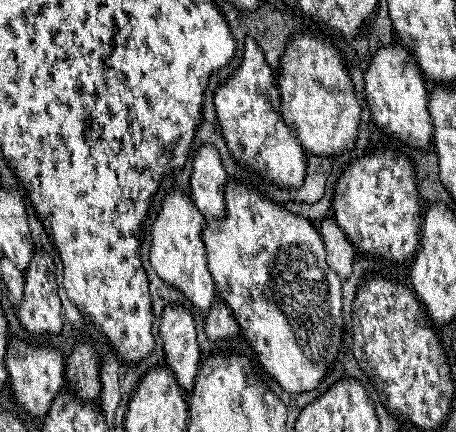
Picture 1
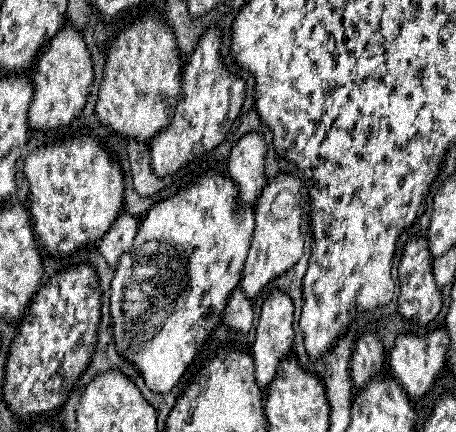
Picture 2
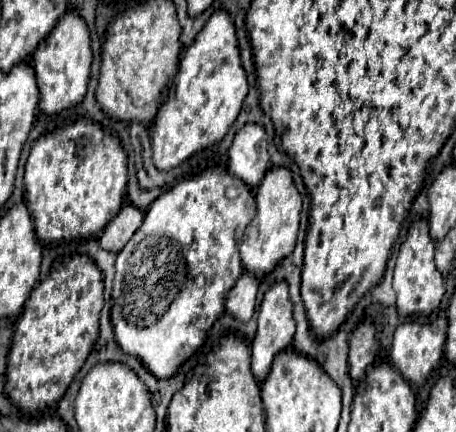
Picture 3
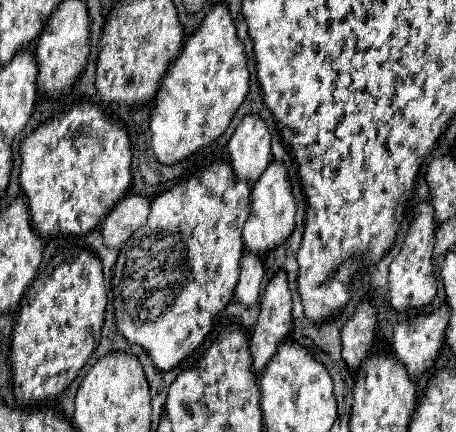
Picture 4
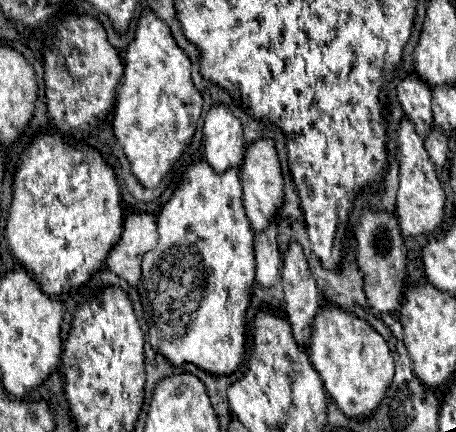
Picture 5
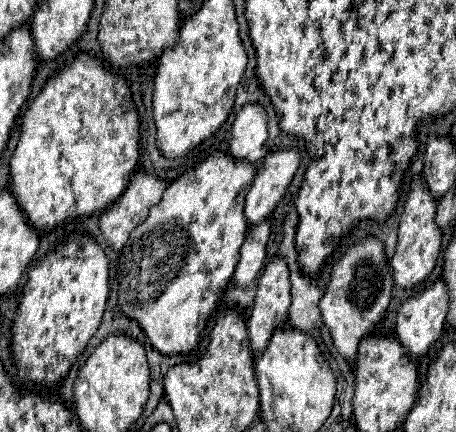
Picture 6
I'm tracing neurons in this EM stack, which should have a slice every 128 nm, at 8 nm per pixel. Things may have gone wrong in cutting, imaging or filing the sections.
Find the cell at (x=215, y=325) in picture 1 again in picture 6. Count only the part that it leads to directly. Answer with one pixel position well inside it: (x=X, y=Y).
(x=252, y=254)

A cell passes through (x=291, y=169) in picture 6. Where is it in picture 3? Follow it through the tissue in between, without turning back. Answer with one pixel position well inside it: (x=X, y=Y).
(x=271, y=237)

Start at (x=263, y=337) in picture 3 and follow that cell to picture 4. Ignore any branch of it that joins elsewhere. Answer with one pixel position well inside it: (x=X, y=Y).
(x=275, y=325)

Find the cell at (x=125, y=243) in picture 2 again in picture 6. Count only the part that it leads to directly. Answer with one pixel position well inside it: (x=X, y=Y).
(x=116, y=224)

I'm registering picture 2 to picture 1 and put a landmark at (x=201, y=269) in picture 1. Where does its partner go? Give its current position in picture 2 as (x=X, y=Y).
(x=254, y=269)

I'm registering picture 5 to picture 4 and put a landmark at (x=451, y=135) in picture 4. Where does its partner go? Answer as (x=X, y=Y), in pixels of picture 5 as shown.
(x=410, y=64)

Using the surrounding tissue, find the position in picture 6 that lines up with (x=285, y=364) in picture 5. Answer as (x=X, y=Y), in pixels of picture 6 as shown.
(x=231, y=374)

